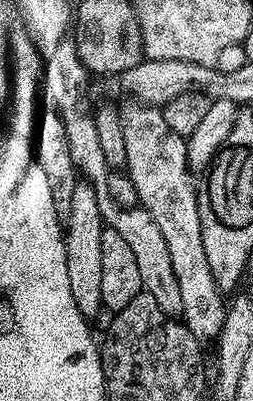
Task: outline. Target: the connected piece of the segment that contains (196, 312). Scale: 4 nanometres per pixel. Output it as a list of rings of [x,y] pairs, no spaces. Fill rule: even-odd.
[[[133,104],[129,111],[122,113],[121,120],[126,149],[123,170],[131,184],[135,184],[138,203],[151,212],[151,220],[159,224],[159,232],[167,240],[171,268],[175,268],[175,280],[179,284],[180,321],[199,340],[216,340],[219,328],[223,328],[227,298],[215,284],[207,264],[207,252],[203,252],[201,217],[197,211],[199,190],[193,187],[194,175],[188,168],[186,139],[167,128],[167,120],[163,120],[156,106]]]

